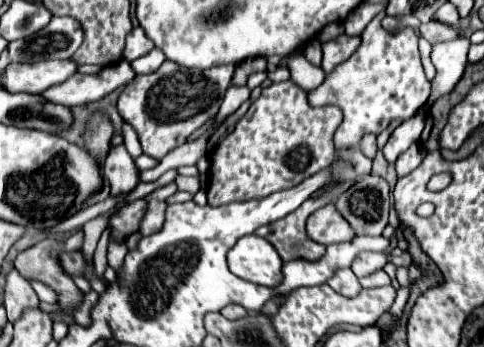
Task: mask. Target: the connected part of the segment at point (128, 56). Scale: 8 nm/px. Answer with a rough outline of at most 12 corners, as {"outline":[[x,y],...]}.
{"outline":[[137,26],[125,40],[123,60],[149,54],[155,44]]}

